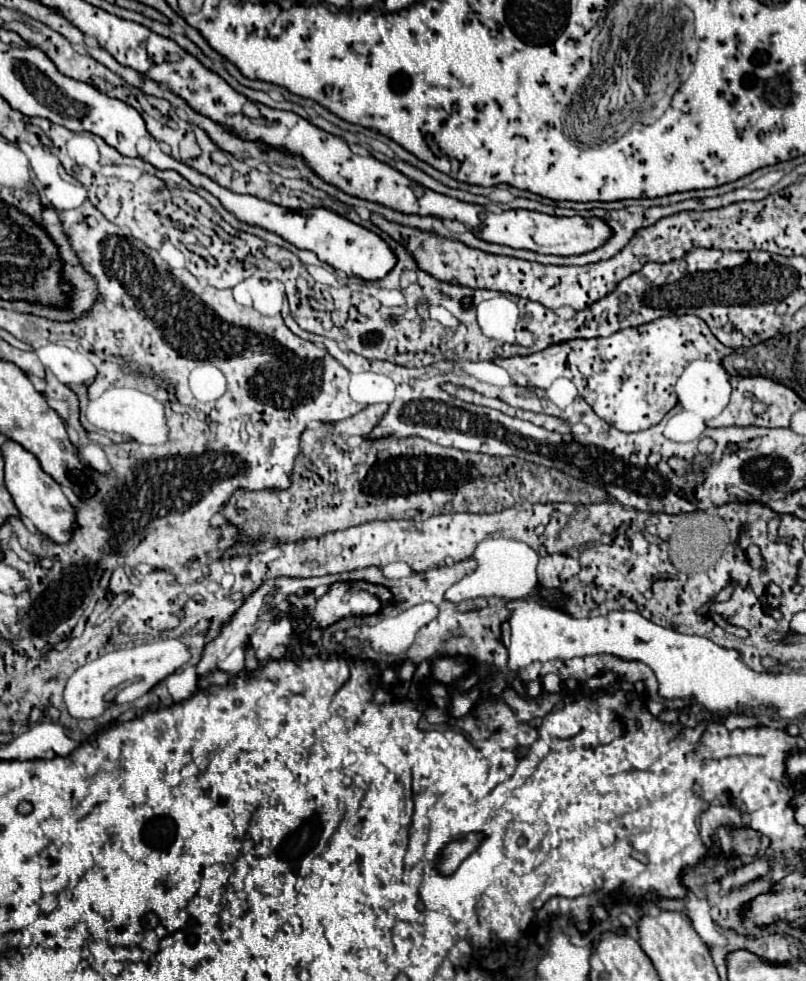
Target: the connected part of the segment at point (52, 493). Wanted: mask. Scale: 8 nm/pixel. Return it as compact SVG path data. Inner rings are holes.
M7 439L1 445L1 455L5 461L5 487L11 493L19 513L55 543L67 543L71 539L71 529L75 527L75 513L69 499L61 491L61 485L41 469L41 463L33 453L23 449L17 441Z

